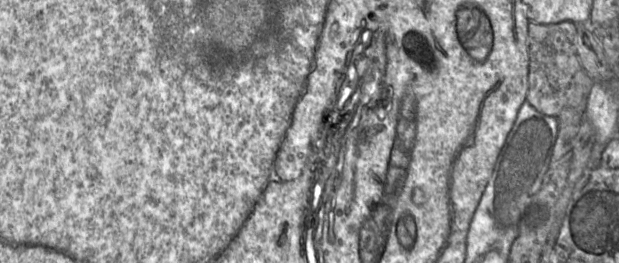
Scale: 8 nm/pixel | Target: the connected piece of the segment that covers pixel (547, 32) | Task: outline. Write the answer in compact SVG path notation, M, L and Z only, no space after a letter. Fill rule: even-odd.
M530 21L528 24L529 72L526 101L542 114L552 117L558 116L566 104L567 89L573 77L577 72L584 71L575 47L577 30L582 25L587 24L576 24L569 21L557 24L538 24Z

